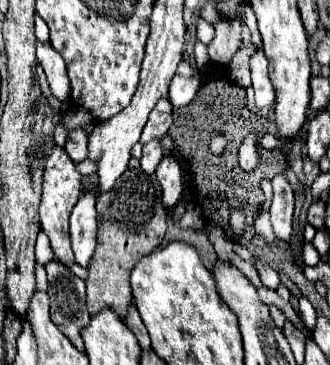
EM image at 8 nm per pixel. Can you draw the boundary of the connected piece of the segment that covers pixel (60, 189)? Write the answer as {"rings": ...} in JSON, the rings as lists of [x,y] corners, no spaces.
{"rings":[[[55,147],[47,159],[47,167],[43,175],[43,195],[41,195],[41,205],[39,205],[39,217],[41,217],[41,229],[51,239],[55,259],[67,267],[75,263],[71,241],[69,241],[69,215],[77,203],[79,191],[81,191],[81,175],[75,171],[75,163],[69,159],[69,155],[65,155],[65,149]]]}

